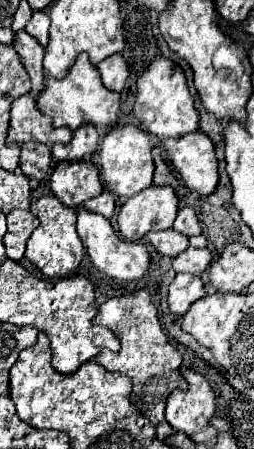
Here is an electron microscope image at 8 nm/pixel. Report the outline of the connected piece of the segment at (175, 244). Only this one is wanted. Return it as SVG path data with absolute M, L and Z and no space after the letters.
M172 228L158 230L158 232L148 232L148 240L160 254L170 256L170 258L174 258L176 254L180 254L182 250L188 248L188 238L180 232L174 232Z

